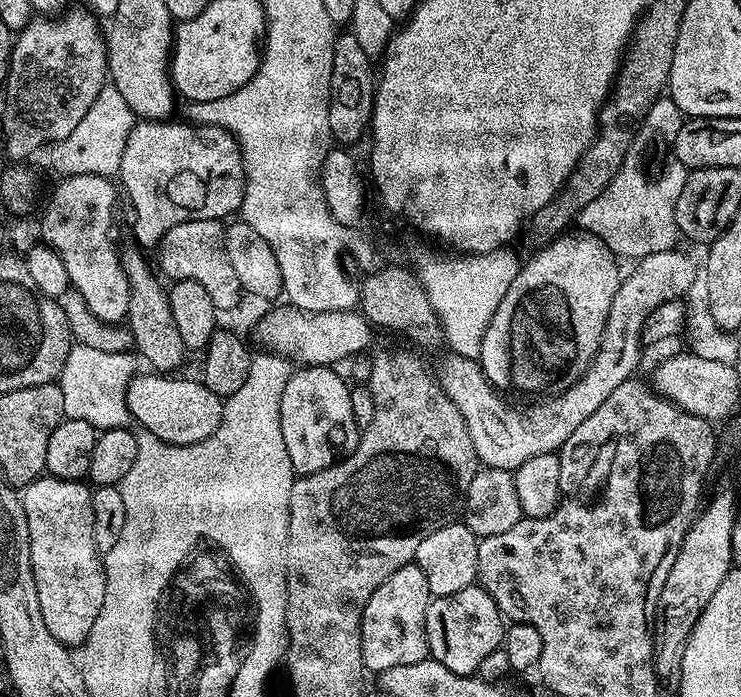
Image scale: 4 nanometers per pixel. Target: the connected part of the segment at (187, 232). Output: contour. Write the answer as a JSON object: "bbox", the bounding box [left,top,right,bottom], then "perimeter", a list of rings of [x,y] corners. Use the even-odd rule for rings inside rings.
{"bbox":[155,220,242,312],"perimeter":[[[191,220],[190,222],[178,222],[178,226],[170,226],[170,230],[166,230],[166,234],[160,240],[158,247],[155,249],[155,263],[160,263],[159,271],[165,277],[169,276],[169,281],[193,280],[198,282],[198,286],[206,289],[206,294],[210,294],[210,302],[214,302],[214,306],[221,312],[228,312],[231,308],[236,308],[240,304],[240,296],[242,297],[242,289],[238,278],[234,274],[234,269],[230,267],[230,258],[226,258],[226,250],[224,249],[224,229],[225,225],[218,220]]]}

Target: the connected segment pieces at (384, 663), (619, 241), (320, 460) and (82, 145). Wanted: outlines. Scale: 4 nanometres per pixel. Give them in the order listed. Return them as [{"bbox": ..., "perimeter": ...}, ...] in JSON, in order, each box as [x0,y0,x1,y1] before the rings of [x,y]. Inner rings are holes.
[{"bbox":[360,563,430,674],"perimeter":[[[416,563],[407,564],[374,590],[366,602],[360,633],[362,634],[362,658],[369,673],[379,674],[392,666],[410,666],[410,662],[429,659],[426,638],[426,610],[430,593],[426,586],[426,574]]]},{"bbox":[575,94,690,260],"perimeter":[[[662,94],[656,99],[643,117],[641,130],[635,131],[618,173],[611,179],[606,190],[576,215],[575,225],[578,228],[580,226],[581,231],[598,237],[618,258],[637,260],[654,253],[670,252],[677,247],[676,242],[680,240],[677,204],[690,170],[684,163],[670,160],[655,179],[650,178],[644,168],[643,154],[652,136],[675,139],[685,119],[681,108],[671,96]]]},{"bbox":[280,366,361,476],"perimeter":[[[300,366],[293,371],[290,382],[286,382],[286,390],[282,390],[280,403],[280,421],[282,422],[282,438],[286,442],[286,454],[290,454],[293,473],[309,476],[335,464],[356,449],[360,440],[361,429],[354,422],[354,410],[350,410],[350,388],[344,385],[342,377],[332,366]]]},{"bbox":[49,82,136,177],"perimeter":[[[106,82],[98,92],[94,105],[90,106],[82,121],[74,126],[70,134],[56,142],[49,151],[53,166],[61,175],[73,176],[75,173],[97,173],[100,176],[113,177],[119,173],[121,160],[125,154],[126,138],[136,123],[136,115],[128,106],[126,98],[117,87]]]}]

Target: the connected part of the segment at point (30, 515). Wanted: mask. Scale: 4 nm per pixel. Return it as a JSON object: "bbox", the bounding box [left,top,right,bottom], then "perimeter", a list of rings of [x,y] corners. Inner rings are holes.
{"bbox":[22,474,106,646],"perimeter":[[[42,474],[33,484],[23,485],[22,499],[26,526],[30,534],[30,562],[38,590],[38,606],[42,606],[42,616],[46,618],[46,626],[50,634],[58,638],[58,642],[69,646],[83,645],[106,598],[104,561],[94,542],[92,488],[78,480],[63,480],[57,476]]]}

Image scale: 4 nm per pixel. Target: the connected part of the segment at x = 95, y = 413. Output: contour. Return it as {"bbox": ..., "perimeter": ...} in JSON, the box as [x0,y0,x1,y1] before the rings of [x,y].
{"bbox":[58,343,134,430],"perimeter":[[[73,343],[58,377],[67,419],[90,422],[97,430],[129,427],[130,415],[124,401],[128,382],[134,375],[133,353],[129,352],[107,352],[92,344]]]}

